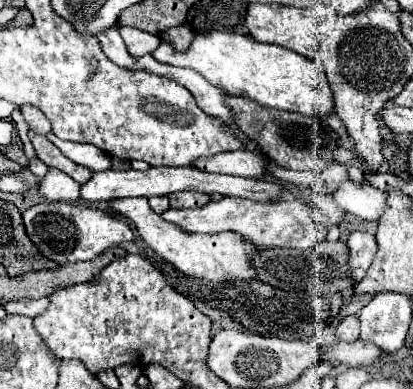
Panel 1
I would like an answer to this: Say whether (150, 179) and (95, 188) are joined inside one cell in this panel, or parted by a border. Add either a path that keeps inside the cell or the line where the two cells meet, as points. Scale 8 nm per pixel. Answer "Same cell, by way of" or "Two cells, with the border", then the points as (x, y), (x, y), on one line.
Same cell, by way of (122, 183)

